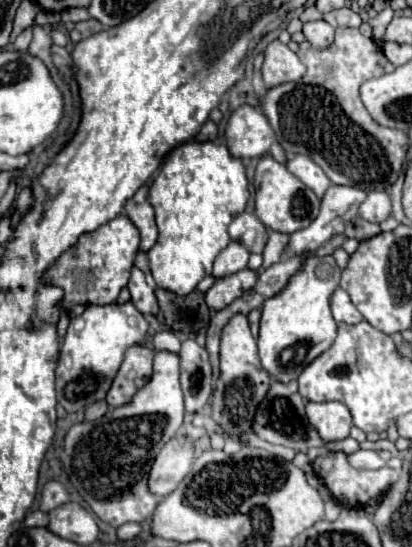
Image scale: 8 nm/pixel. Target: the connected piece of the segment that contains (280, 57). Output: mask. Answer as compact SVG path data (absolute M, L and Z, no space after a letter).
M275 40L265 50L265 62L261 72L263 72L265 88L273 88L283 82L299 80L307 72L307 68L299 60L299 56L289 50L289 46Z

